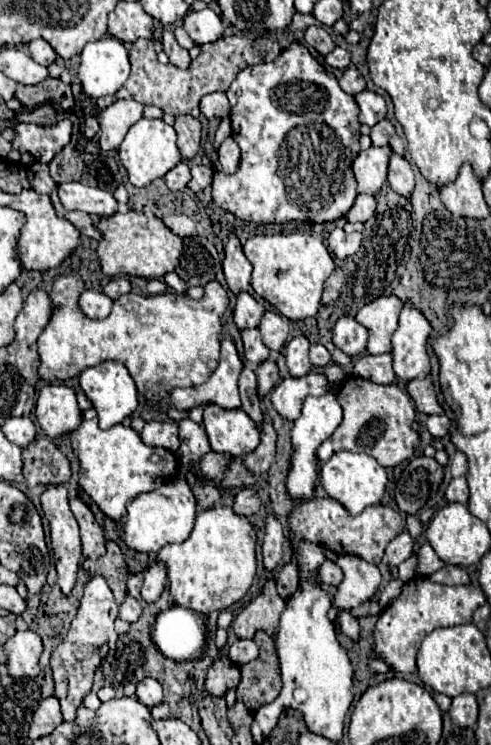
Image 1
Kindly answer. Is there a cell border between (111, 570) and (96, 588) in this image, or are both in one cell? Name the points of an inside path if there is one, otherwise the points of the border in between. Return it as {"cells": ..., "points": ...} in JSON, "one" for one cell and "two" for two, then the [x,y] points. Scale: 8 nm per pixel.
{"cells":"two","points":[[94,576],[100,575],[106,579],[106,582],[108,583],[110,590],[112,590],[113,592],[116,604],[119,605]]}

